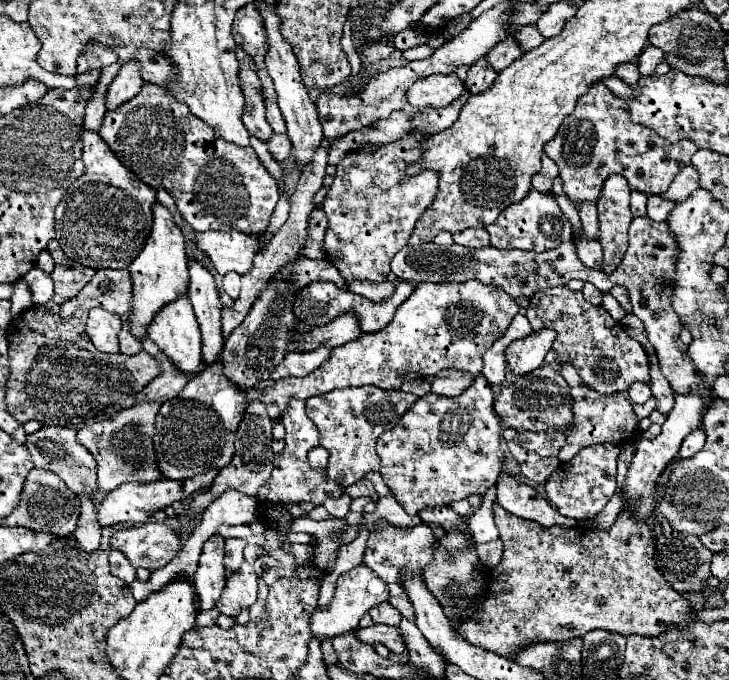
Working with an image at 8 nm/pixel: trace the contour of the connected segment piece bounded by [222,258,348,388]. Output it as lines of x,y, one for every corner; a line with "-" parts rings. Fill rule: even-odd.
298,258
290,262
276,274
276,278
268,282
260,298
244,318
244,322
236,330
232,330
230,336
224,340
226,350
222,354
222,366
224,366
224,374
234,384
246,388
246,386
256,386
270,378
270,370
274,370
274,366
282,362
286,348
290,344
290,328
296,326
296,318
292,312
294,294
302,286
308,286
314,280
330,280
342,288
348,288
346,280
340,276
334,264
326,260
312,260
312,258

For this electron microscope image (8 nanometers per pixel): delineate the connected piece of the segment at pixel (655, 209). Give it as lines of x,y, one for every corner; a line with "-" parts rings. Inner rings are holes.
658,194
648,196
648,218
656,222
664,222
666,214
670,212
670,206
674,206
674,202
666,202

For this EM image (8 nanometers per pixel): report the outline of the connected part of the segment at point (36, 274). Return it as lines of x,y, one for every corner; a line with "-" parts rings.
30,270
26,276
24,276
24,282
28,284
30,292
32,292
32,302
34,304
44,304
52,298
52,292
54,292
54,284
52,284
52,278
42,274
42,270

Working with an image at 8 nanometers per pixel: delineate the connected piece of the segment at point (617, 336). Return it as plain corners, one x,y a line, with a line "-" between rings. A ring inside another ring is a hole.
568,286
536,290
532,296
534,298
530,298
530,306
526,312
526,318
532,324
532,330
550,328
556,332
556,340
552,342
552,350
558,354
556,362
572,364
588,388
600,394
616,394
616,392
628,390
634,382
650,384
650,362
648,362
644,348
634,338
630,338
628,332
620,326
620,322
616,322
602,306
592,306
590,302
584,300
582,292
572,292
568,290

